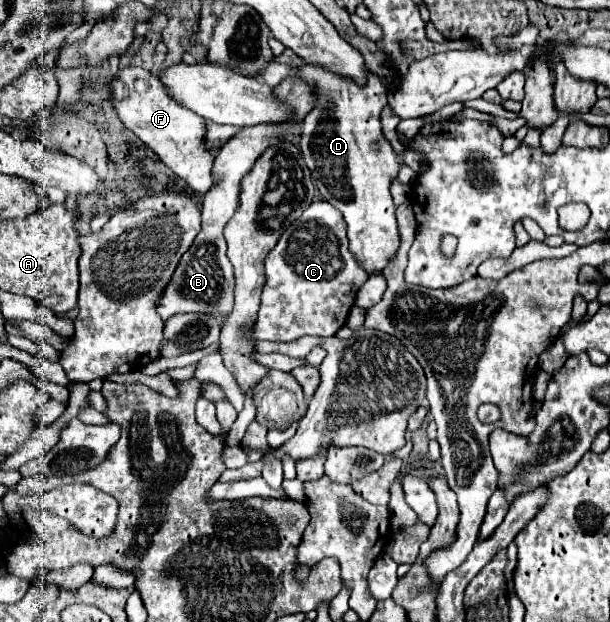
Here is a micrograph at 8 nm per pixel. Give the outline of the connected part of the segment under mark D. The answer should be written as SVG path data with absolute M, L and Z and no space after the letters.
M271 61L261 71L261 77L267 85L277 85L291 73L303 77L303 81L311 81L311 85L315 85L321 95L317 97L317 107L303 119L303 159L313 173L321 197L341 211L347 223L349 251L355 255L367 275L383 273L401 243L389 185L403 165L409 165L413 171L421 171L423 159L419 153L411 151L397 155L391 143L385 139L379 113L387 103L387 89L373 73L363 89L359 89L359 85L351 85L351 81L343 81L343 77L323 73L323 69L315 69L315 65L301 65L299 69L291 69Z

